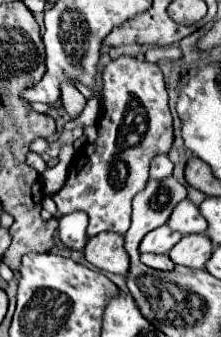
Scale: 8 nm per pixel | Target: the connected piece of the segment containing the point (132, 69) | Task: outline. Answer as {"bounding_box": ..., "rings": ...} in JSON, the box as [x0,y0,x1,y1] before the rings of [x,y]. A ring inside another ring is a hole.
{"bounding_box":[53,56,173,236],"rings":[[[121,56],[105,66],[103,72],[103,114],[97,124],[99,140],[95,148],[81,148],[69,166],[69,176],[65,186],[53,196],[59,214],[69,214],[73,210],[85,210],[88,216],[87,236],[95,236],[97,232],[117,232],[125,234],[131,224],[131,200],[137,192],[147,186],[149,180],[149,164],[159,154],[169,154],[173,144],[173,116],[169,112],[169,98],[163,82],[163,74],[157,64],[141,62],[137,58]]]}

